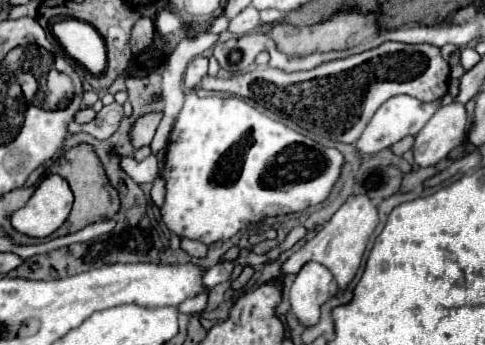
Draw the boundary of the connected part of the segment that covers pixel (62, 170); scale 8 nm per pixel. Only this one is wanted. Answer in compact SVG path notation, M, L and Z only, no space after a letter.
M78 143L70 151L66 151L62 157L56 159L56 163L50 167L52 173L60 173L64 179L68 179L72 191L74 191L74 207L70 217L66 219L66 225L56 233L56 235L66 235L66 233L76 233L84 229L90 223L112 219L120 211L120 195L118 191L110 185L102 163L98 161L98 155L94 153L94 147L88 143Z

